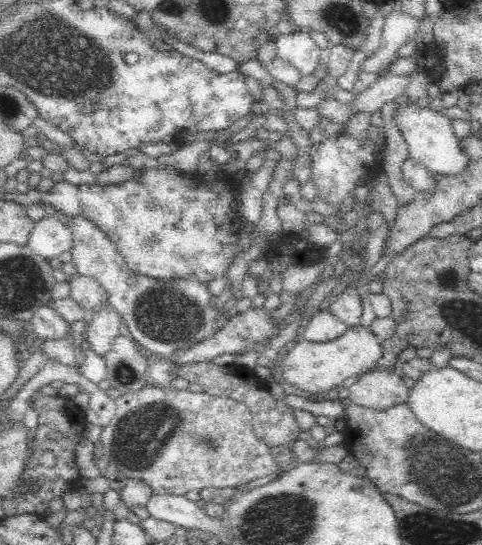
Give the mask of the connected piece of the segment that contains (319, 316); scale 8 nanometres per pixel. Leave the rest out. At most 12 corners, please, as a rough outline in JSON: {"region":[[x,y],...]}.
{"region":[[319,311],[299,338],[314,343],[335,340],[350,328],[334,314]]}

